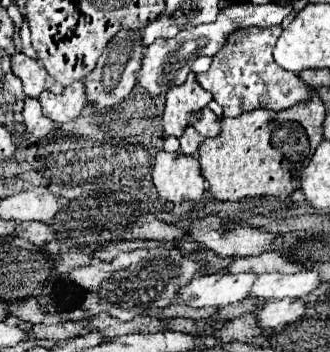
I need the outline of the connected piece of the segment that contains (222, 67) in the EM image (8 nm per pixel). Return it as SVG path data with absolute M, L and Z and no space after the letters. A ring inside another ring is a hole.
M270 25L266 29L260 27L238 29L230 34L230 39L212 57L210 69L196 75L198 83L214 95L218 105L224 109L226 117L236 117L242 111L252 111L258 107L282 111L296 105L298 101L308 99L306 95L308 89L298 79L298 75L280 69L280 65L276 65L272 57L272 49L280 33L282 33L280 25Z

